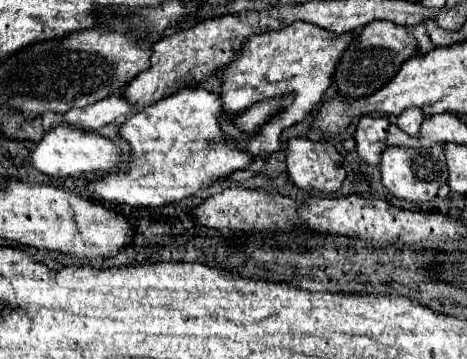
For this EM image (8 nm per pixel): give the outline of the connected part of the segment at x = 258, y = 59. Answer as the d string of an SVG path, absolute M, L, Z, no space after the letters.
M293 23L285 29L279 29L277 33L261 33L257 37L249 37L245 49L241 51L241 57L233 61L233 65L227 67L223 73L223 85L221 85L221 97L223 97L223 109L227 115L235 115L239 111L249 109L253 103L295 93L295 99L287 111L281 111L277 117L273 117L267 125L261 127L261 131L247 141L247 151L257 157L267 157L269 153L279 149L279 135L285 127L291 127L305 119L307 113L321 101L327 87L333 81L337 61L347 51L345 47L351 45L355 39L355 33L331 33L327 29L321 29L319 25L309 23Z

